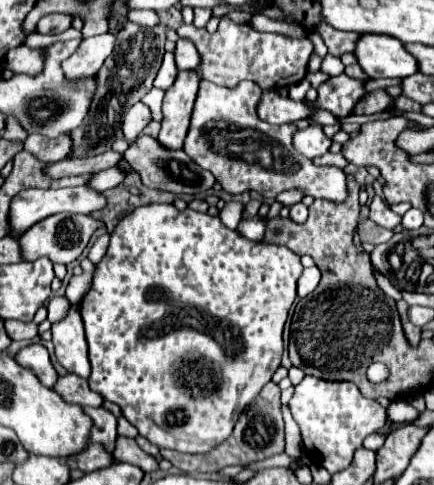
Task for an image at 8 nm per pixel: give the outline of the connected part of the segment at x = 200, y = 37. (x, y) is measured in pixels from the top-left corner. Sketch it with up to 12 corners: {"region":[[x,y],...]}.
{"region":[[222,20],[180,26],[202,78],[232,88],[290,88],[308,72],[308,38]]}

